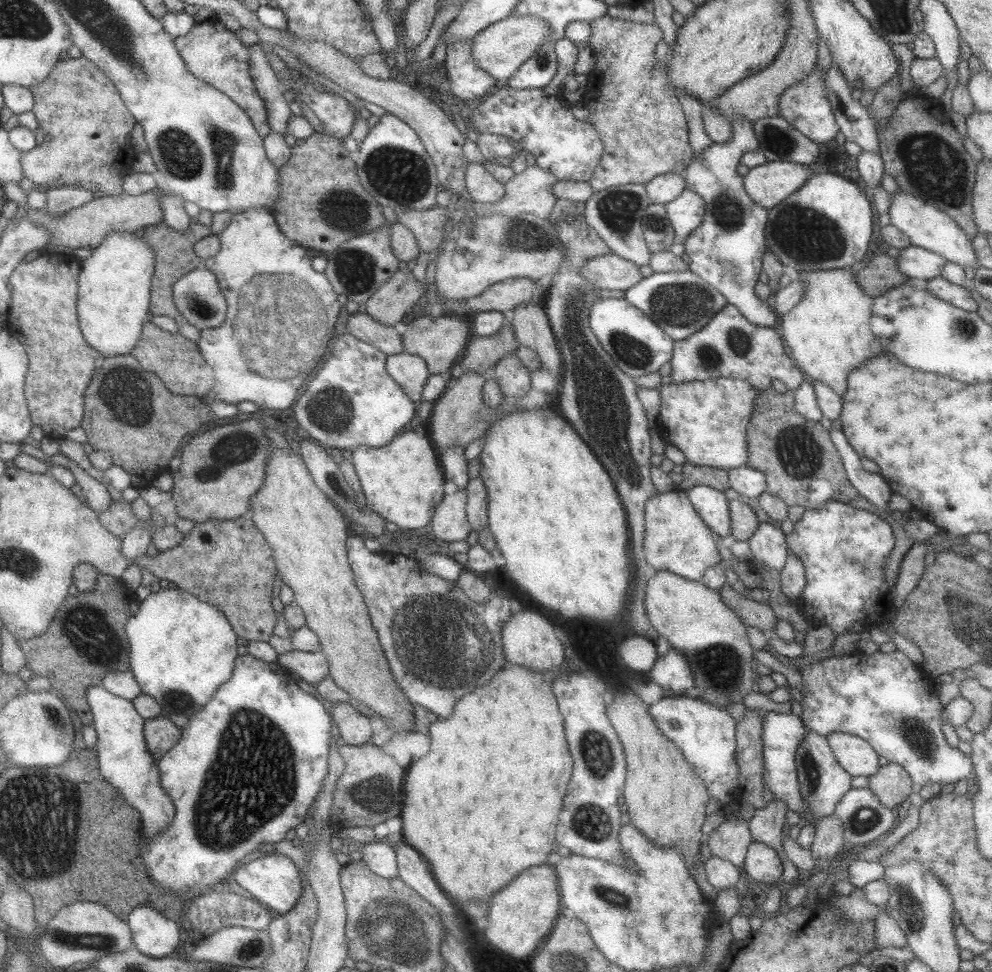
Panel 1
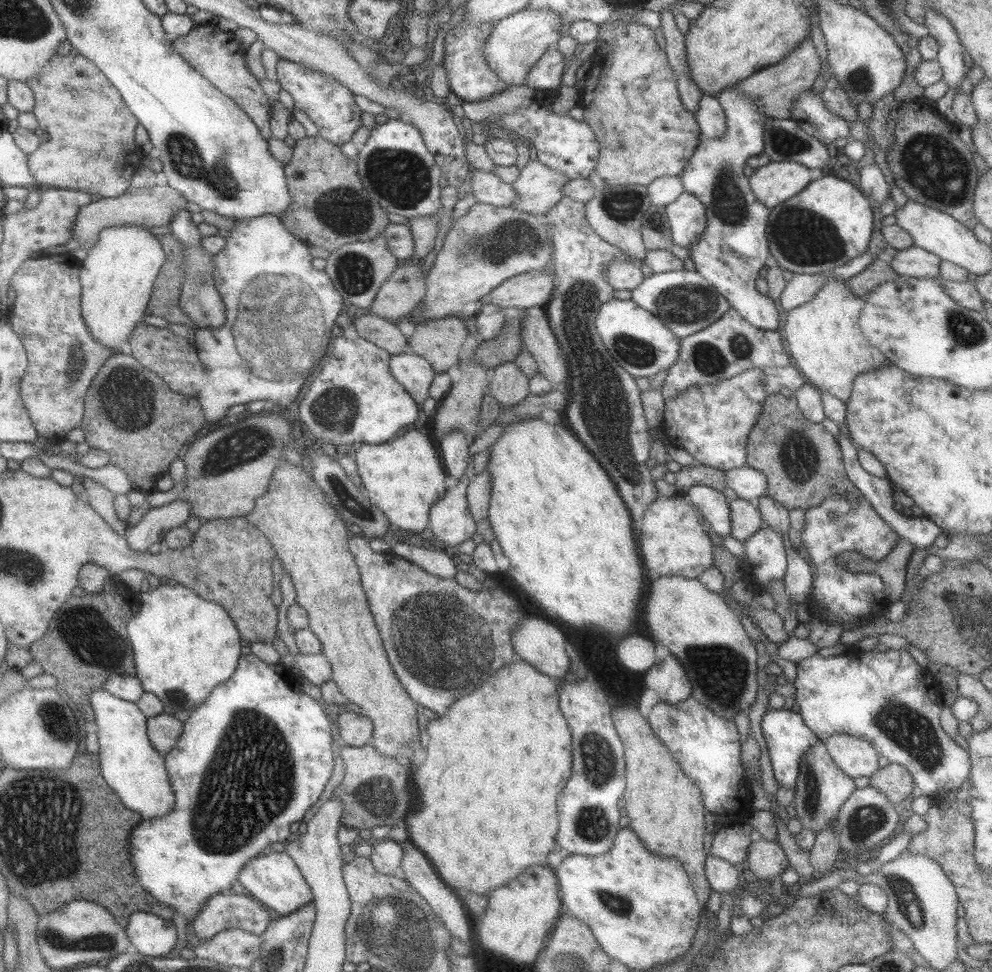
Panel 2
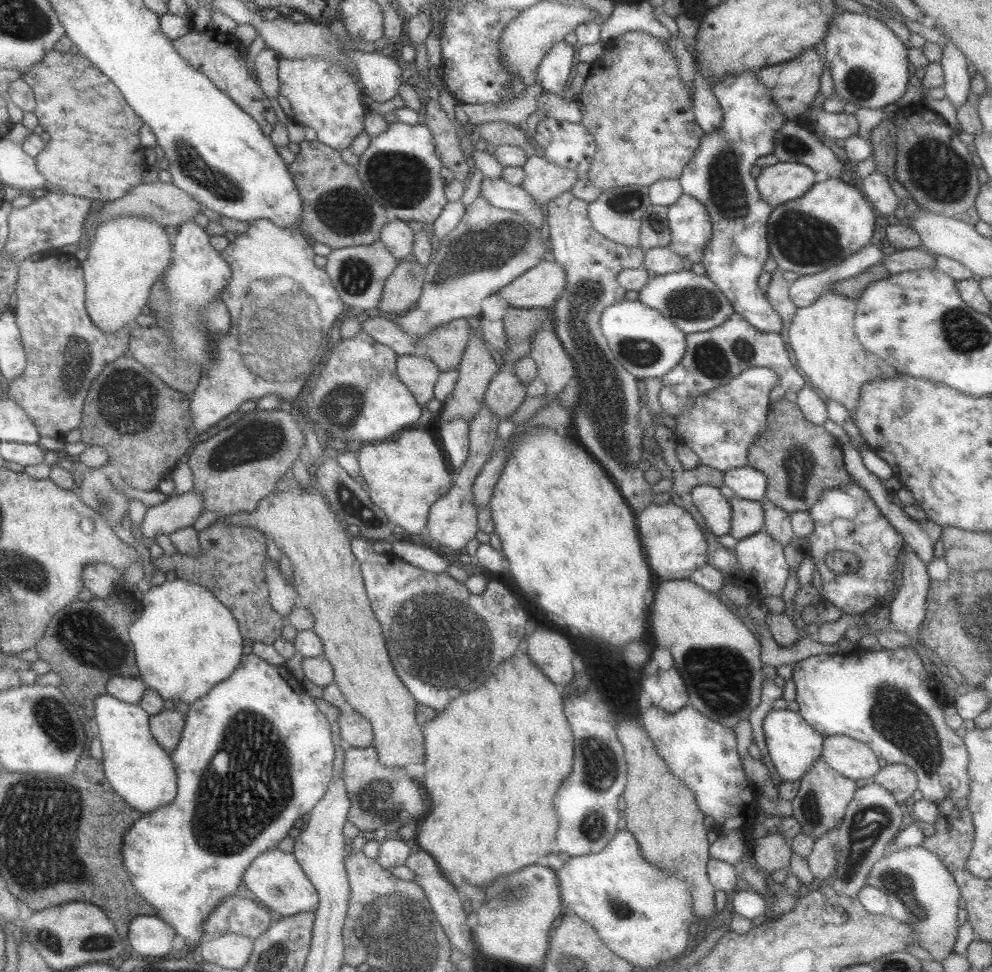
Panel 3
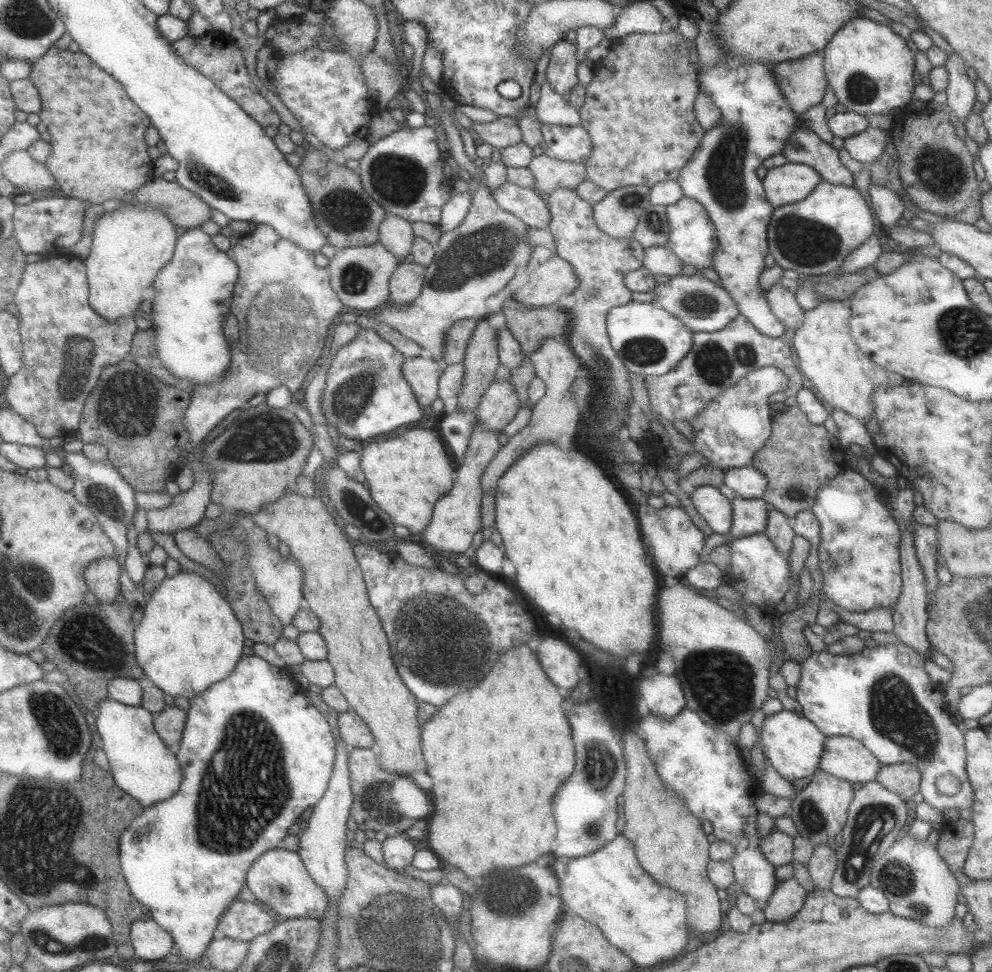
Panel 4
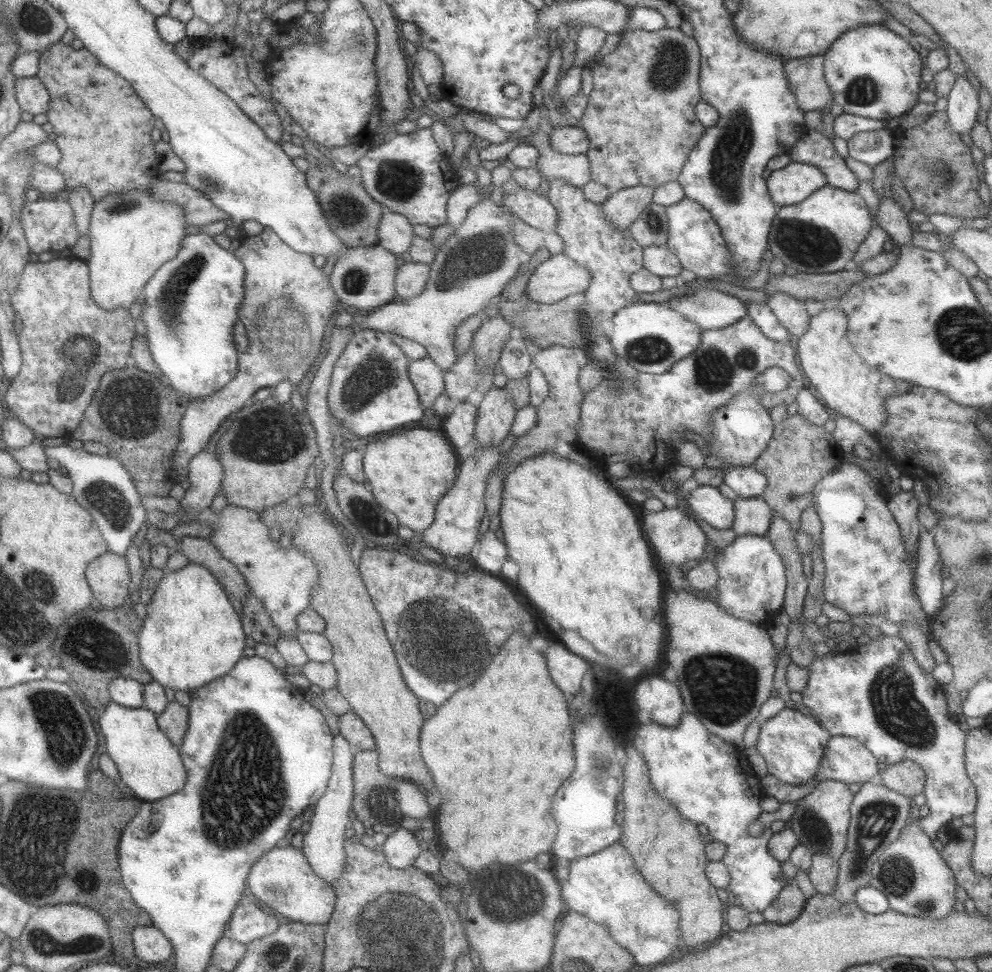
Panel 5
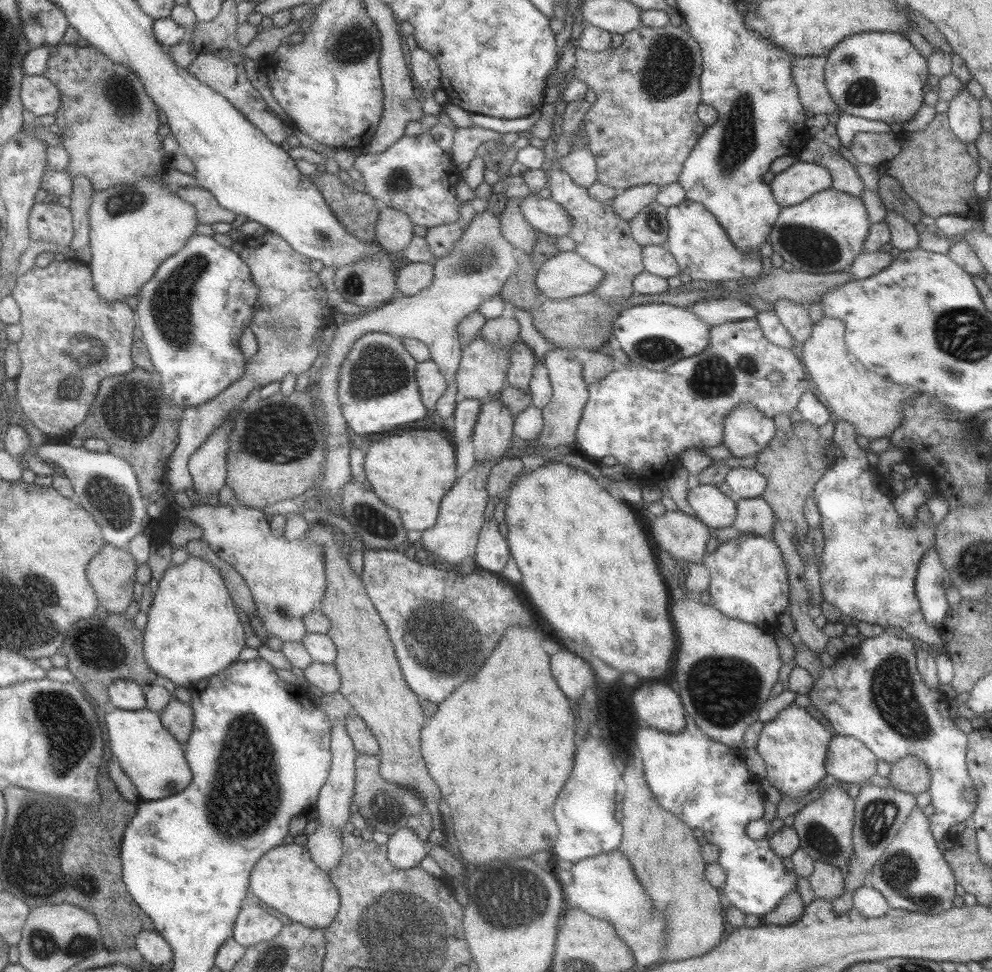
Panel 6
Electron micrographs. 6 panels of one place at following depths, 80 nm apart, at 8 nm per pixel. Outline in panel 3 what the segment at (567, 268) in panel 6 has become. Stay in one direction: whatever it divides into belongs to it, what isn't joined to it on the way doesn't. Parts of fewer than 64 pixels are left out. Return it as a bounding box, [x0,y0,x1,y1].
[497,257,566,310]

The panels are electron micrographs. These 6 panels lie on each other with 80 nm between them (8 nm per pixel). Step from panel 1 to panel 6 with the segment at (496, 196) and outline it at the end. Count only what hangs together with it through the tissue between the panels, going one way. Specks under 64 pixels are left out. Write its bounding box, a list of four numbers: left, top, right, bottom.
[520,195,573,237]

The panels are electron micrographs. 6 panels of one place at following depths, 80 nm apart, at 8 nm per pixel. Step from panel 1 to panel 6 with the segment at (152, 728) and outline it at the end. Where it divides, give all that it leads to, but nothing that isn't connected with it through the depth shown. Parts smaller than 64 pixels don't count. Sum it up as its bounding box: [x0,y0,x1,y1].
[159,698,193,744]

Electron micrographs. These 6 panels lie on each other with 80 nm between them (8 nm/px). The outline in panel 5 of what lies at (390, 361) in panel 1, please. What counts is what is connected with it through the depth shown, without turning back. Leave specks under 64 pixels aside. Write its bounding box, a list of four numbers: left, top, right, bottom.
[408,356,445,408]

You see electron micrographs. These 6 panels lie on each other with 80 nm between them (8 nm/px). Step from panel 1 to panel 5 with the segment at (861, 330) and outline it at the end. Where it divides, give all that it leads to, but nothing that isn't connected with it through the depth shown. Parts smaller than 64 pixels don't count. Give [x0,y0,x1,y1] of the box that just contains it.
[796,304,910,434]

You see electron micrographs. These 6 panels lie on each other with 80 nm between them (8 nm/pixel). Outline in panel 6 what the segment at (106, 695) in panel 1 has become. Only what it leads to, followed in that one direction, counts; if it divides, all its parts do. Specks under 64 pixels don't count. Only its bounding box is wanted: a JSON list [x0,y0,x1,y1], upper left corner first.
[104,707,193,800]

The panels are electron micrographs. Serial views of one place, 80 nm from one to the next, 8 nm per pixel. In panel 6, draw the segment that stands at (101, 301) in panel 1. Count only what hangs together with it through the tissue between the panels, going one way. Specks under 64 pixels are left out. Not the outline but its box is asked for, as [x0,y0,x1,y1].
[88,176,199,302]

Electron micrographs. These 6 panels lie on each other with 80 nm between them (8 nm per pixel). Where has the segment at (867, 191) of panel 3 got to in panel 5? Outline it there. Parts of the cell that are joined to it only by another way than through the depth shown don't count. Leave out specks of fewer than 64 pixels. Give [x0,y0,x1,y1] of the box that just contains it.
[876,198,915,247]

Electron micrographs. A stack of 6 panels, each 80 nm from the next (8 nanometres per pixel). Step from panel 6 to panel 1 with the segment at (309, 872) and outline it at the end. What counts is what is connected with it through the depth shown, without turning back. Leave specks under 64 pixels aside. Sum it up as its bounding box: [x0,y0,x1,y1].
[234,854,302,913]

